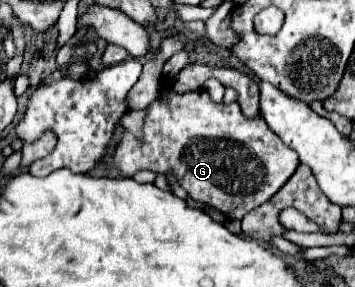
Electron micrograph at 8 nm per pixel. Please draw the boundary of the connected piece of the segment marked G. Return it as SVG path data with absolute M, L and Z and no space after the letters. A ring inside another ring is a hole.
M168 87L148 107L144 141L124 131L114 151L114 165L126 177L142 169L172 171L194 201L222 211L228 219L242 219L294 175L300 159L274 135L262 115L248 119L238 103L214 103L204 89L178 95Z

